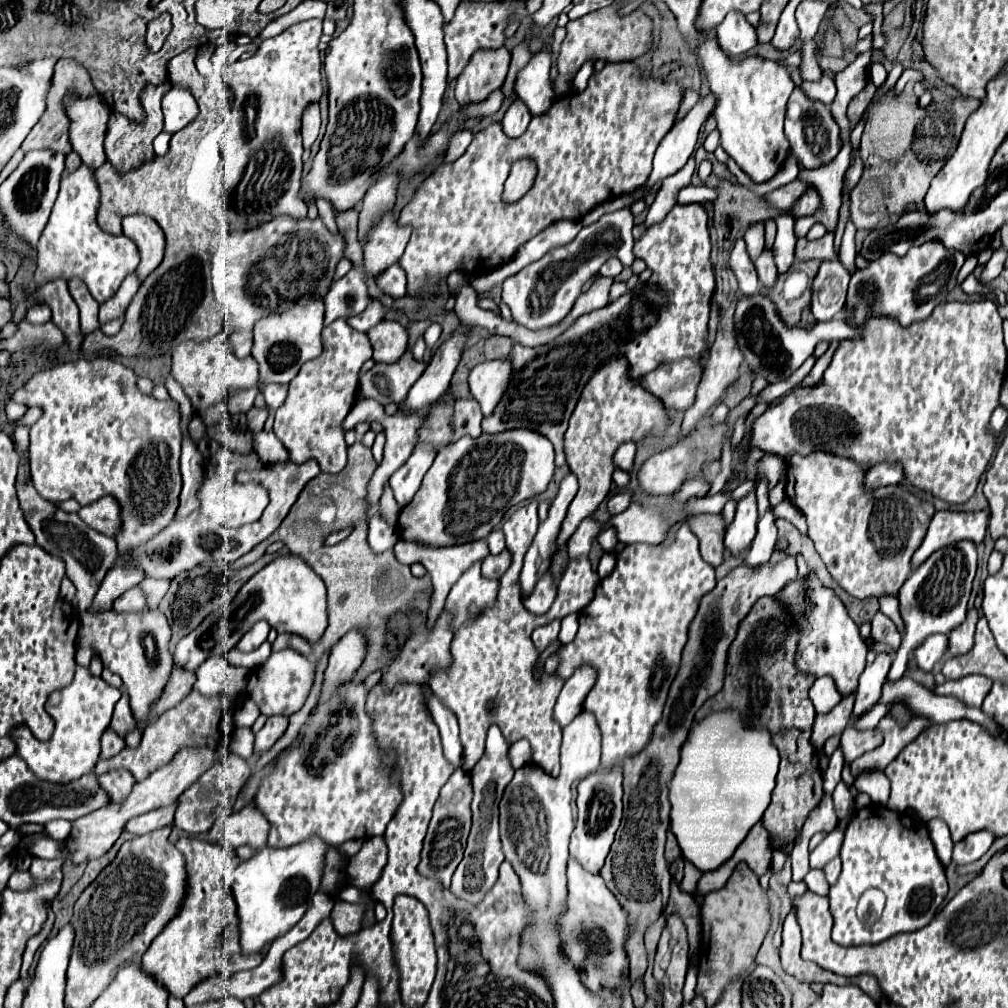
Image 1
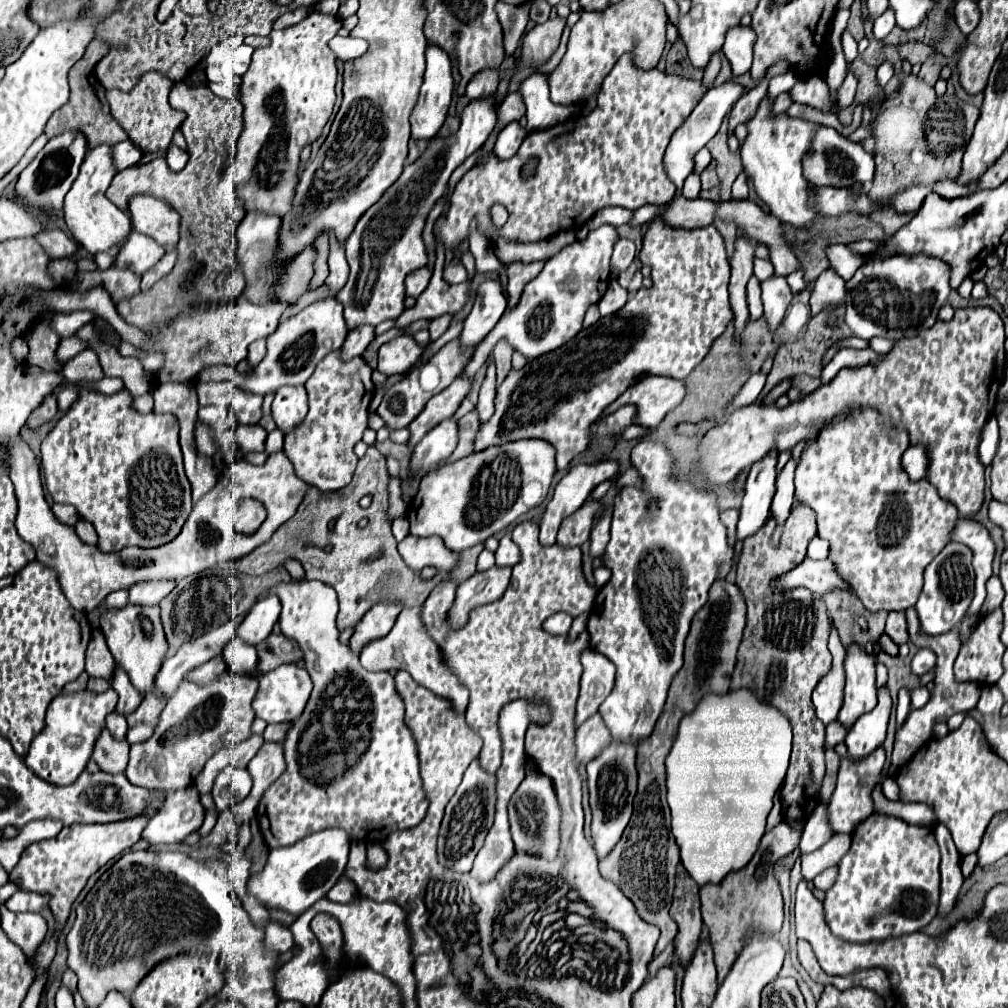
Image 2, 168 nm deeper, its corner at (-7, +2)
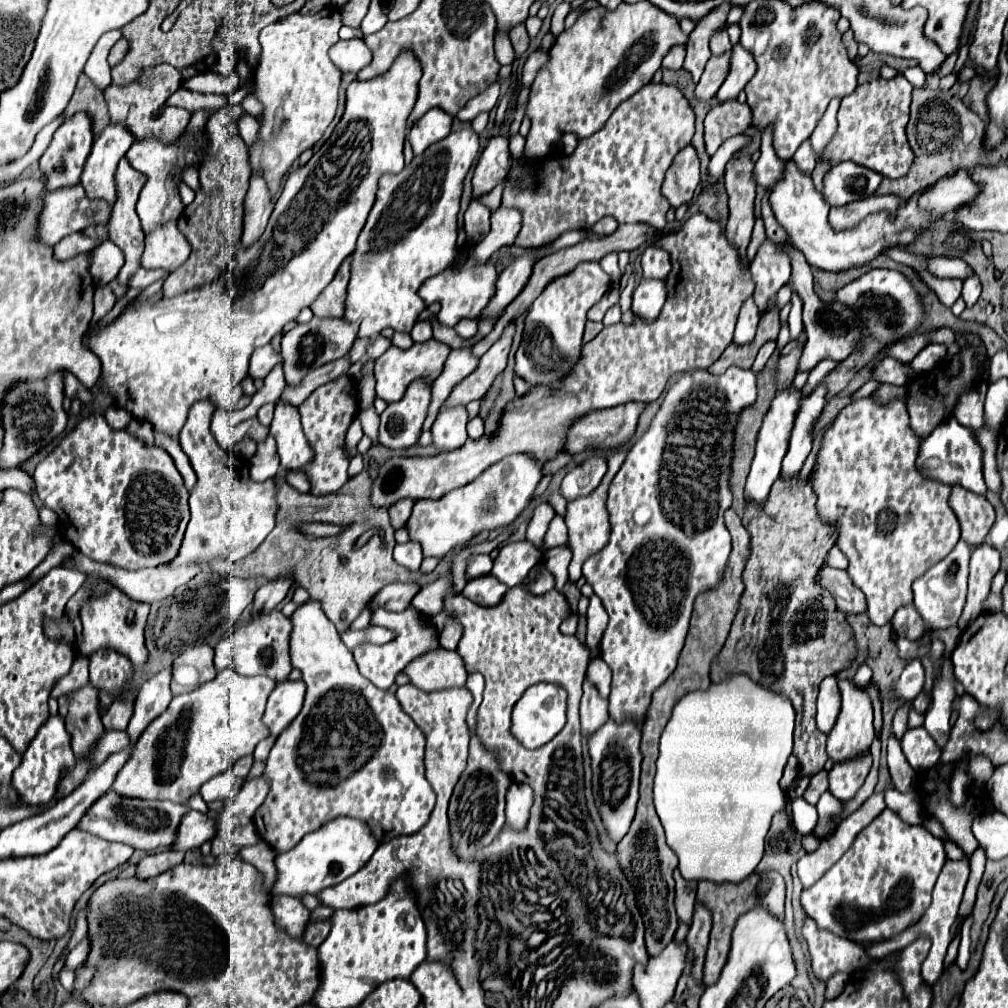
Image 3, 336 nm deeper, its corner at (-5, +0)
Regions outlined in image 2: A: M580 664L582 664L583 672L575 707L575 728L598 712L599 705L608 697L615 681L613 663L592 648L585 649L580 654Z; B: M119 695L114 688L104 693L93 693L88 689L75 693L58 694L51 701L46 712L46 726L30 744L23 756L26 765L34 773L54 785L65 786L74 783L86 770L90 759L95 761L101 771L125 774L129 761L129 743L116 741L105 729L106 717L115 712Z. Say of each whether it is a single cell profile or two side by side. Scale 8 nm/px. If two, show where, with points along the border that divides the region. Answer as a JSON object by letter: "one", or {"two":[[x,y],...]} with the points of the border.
{"A":"one","B":{"two":[[104,728],[93,747],[90,755],[91,758]]}}

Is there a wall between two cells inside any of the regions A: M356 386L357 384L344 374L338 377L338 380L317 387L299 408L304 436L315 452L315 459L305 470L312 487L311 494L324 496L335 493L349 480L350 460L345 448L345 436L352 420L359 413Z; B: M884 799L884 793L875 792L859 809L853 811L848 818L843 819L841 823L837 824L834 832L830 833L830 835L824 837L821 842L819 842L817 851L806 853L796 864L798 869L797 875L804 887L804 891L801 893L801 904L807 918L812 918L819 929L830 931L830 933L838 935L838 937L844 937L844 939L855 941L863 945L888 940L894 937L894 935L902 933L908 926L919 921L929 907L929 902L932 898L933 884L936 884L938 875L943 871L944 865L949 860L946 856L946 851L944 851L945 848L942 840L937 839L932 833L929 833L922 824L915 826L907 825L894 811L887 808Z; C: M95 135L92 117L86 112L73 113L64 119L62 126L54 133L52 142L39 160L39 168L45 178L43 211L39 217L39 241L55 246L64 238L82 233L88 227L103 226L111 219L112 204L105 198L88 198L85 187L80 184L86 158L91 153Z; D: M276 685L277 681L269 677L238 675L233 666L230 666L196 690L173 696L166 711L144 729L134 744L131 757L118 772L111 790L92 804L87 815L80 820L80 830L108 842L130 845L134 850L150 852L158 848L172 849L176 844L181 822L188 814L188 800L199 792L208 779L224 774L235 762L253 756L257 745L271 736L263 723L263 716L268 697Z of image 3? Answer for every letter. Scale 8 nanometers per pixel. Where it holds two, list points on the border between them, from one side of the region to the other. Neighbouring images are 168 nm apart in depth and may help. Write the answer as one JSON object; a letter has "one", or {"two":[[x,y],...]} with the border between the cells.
{"A":"one","B":{"two":[[886,808],[855,837],[843,855],[817,881],[804,888]]},"C":{"two":[[79,184],[71,184],[46,191]]},"D":{"two":[[111,790],[121,797],[161,799],[186,804]]}}

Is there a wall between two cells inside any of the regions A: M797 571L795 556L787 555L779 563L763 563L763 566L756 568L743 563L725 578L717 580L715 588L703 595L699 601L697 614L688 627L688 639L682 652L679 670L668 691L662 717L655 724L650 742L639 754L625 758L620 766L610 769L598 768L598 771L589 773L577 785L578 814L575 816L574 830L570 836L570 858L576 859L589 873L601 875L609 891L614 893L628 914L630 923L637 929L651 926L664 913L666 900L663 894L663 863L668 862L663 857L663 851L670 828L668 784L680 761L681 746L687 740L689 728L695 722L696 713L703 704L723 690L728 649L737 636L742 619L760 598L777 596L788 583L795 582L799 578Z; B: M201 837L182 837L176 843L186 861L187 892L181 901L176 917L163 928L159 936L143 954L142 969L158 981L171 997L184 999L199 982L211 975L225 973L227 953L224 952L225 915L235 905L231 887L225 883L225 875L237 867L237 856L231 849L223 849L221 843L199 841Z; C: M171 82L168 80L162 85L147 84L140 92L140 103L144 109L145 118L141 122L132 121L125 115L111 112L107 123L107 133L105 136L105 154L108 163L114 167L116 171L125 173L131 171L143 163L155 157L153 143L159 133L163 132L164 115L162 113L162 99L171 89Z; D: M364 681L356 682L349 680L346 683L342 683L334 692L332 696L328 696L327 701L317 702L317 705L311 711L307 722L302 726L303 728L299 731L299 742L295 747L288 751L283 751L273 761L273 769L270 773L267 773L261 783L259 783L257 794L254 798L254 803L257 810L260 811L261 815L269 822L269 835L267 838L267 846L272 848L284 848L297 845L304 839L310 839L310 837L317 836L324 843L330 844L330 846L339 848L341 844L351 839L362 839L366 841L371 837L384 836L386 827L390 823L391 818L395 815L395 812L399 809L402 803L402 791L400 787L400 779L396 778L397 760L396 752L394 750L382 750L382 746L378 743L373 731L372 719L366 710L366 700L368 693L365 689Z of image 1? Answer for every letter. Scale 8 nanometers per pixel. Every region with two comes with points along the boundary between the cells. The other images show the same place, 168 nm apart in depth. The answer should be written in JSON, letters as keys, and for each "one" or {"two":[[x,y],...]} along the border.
{"A":{"two":[[621,765],[621,819],[599,873]]},"B":"one","C":"one","D":"one"}

